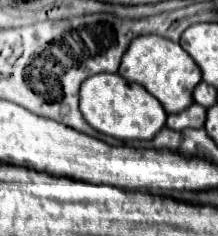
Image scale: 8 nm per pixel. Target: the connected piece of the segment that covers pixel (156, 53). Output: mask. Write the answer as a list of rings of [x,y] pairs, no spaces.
[[[158,35],[136,37],[122,57],[118,75],[122,75],[126,81],[140,83],[142,87],[146,87],[156,99],[160,99],[160,103],[168,113],[178,113],[188,109],[194,103],[192,93],[196,85],[202,81],[202,71],[194,63],[194,59],[178,43]]]

